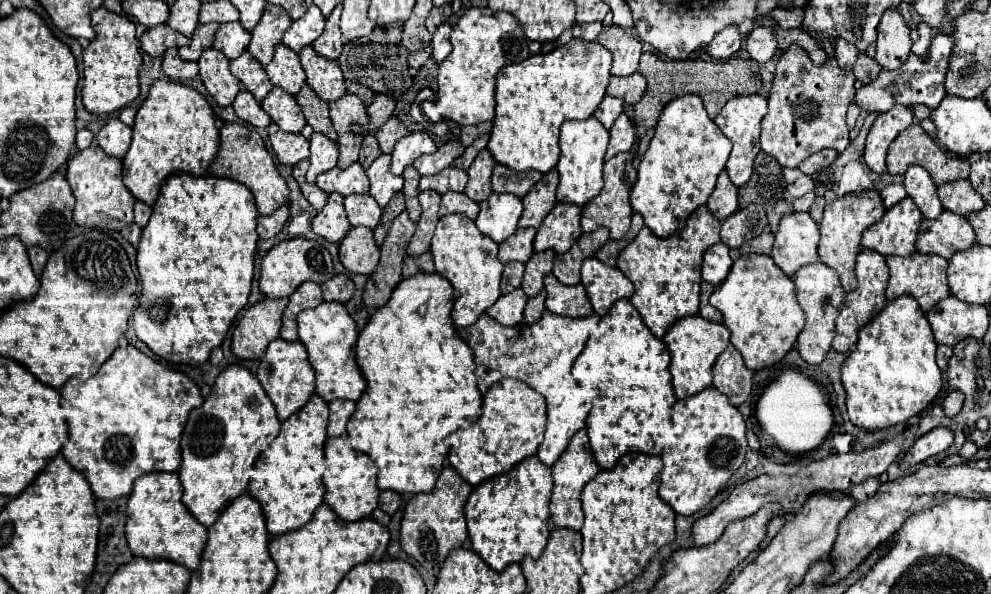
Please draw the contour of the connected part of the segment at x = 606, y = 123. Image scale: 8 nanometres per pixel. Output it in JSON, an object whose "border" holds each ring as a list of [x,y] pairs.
{"border":[[[604,96],[604,100],[602,100],[602,104],[598,106],[594,118],[598,118],[600,124],[610,130],[612,124],[614,124],[614,120],[620,116],[622,108],[624,108],[624,102],[622,102],[622,100],[612,98],[612,96]]]}

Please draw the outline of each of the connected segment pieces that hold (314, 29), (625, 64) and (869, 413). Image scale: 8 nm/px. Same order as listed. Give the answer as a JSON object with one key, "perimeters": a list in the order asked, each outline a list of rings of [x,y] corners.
{"perimeters":[[[[310,6],[308,12],[294,20],[292,26],[286,30],[282,44],[292,48],[294,52],[300,52],[304,46],[310,46],[324,30],[324,16],[316,6]]],[[[622,26],[602,28],[598,42],[604,48],[608,48],[614,56],[612,76],[630,76],[638,70],[642,46],[626,28],[622,28]]],[[[900,296],[868,324],[860,330],[858,344],[842,364],[842,384],[846,388],[846,406],[848,416],[854,426],[866,430],[882,430],[910,420],[920,414],[942,390],[942,372],[936,364],[936,342],[932,328],[926,320],[926,314],[918,306],[918,302],[910,296]]]]}

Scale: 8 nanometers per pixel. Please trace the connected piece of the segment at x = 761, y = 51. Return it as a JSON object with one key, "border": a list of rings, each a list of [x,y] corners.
{"border":[[[756,26],[756,28],[748,34],[746,44],[748,44],[748,54],[750,54],[750,58],[756,60],[758,64],[768,62],[768,60],[778,52],[778,42],[776,42],[774,30],[768,28],[768,26]]]}

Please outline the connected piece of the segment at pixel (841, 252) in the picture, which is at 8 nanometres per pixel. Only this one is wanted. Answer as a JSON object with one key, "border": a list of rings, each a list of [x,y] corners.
{"border":[[[866,190],[862,194],[846,194],[846,196],[834,200],[832,204],[826,204],[824,216],[822,216],[822,222],[820,222],[822,238],[820,238],[818,254],[820,254],[820,262],[824,262],[826,266],[830,266],[838,272],[844,292],[852,292],[856,288],[854,264],[856,264],[858,252],[862,250],[862,246],[860,246],[862,232],[866,228],[870,228],[872,224],[880,222],[884,212],[886,212],[886,208],[882,204],[882,198],[880,198],[878,190]]]}

